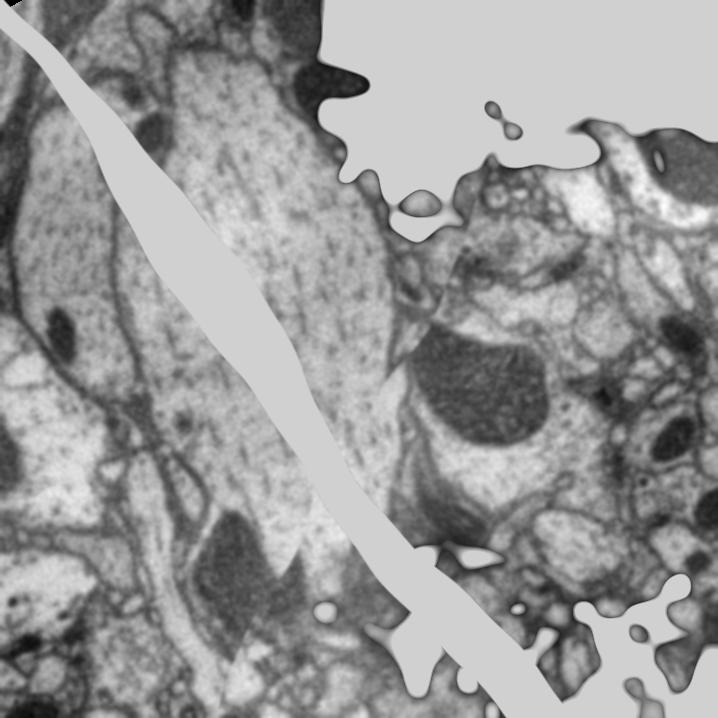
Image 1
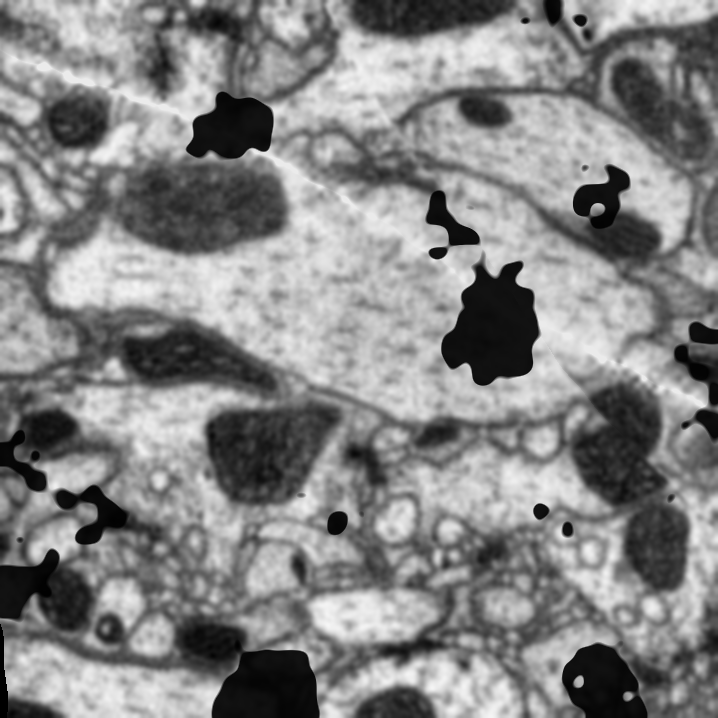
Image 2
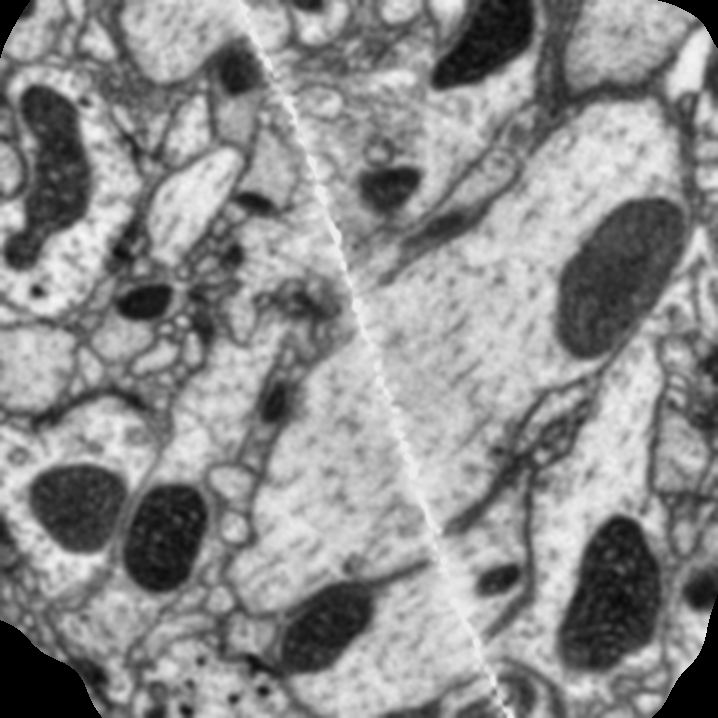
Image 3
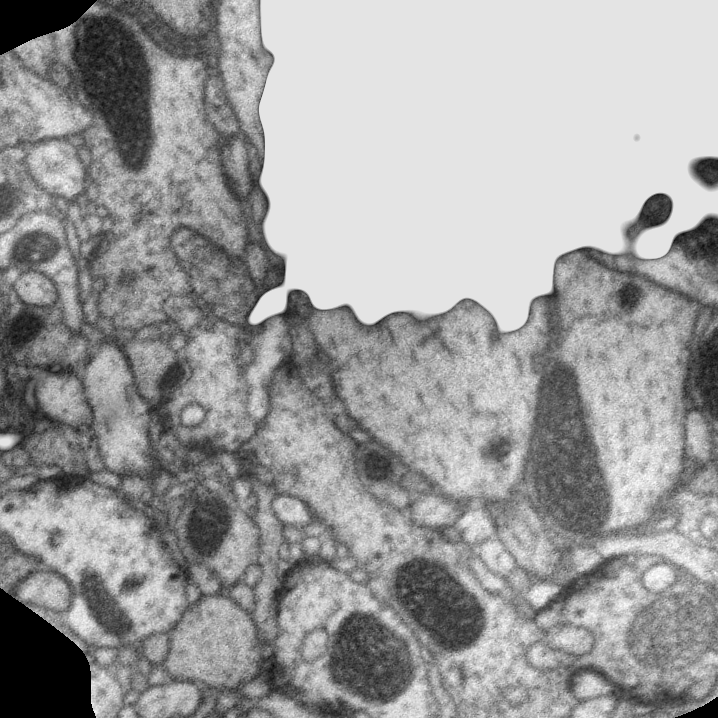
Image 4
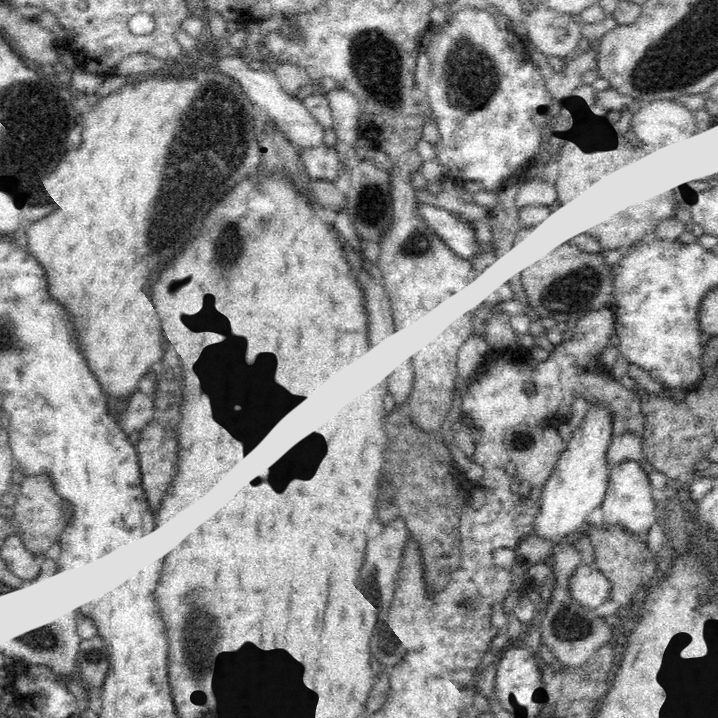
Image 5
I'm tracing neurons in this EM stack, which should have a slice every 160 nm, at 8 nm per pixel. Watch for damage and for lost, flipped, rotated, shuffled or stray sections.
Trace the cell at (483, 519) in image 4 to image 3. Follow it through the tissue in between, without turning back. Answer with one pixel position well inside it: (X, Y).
(235, 529)

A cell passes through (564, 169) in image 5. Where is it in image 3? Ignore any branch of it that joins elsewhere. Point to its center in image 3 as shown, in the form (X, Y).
(30, 367)

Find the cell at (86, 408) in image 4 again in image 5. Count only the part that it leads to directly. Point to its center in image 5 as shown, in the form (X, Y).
(628, 502)

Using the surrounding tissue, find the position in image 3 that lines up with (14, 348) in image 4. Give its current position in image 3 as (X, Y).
(230, 50)

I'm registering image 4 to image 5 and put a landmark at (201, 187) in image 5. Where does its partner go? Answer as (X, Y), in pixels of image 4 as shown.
(547, 413)

